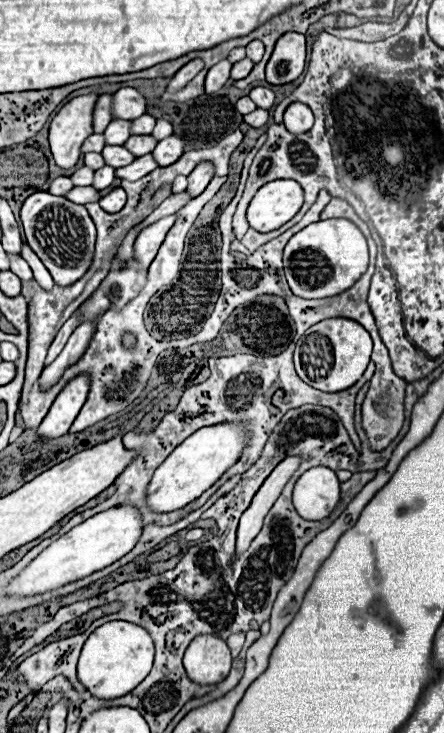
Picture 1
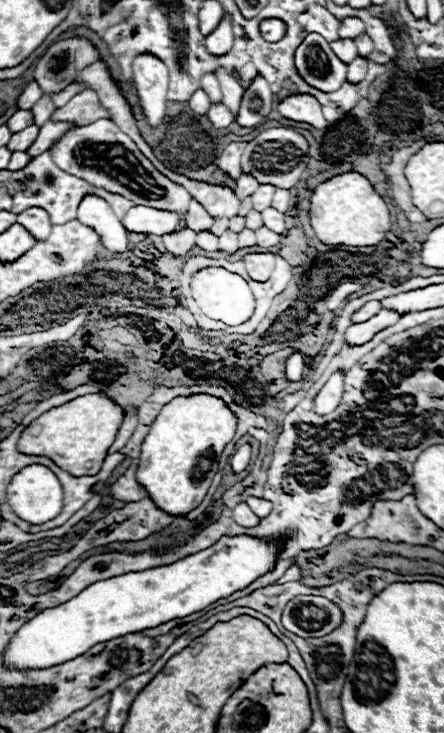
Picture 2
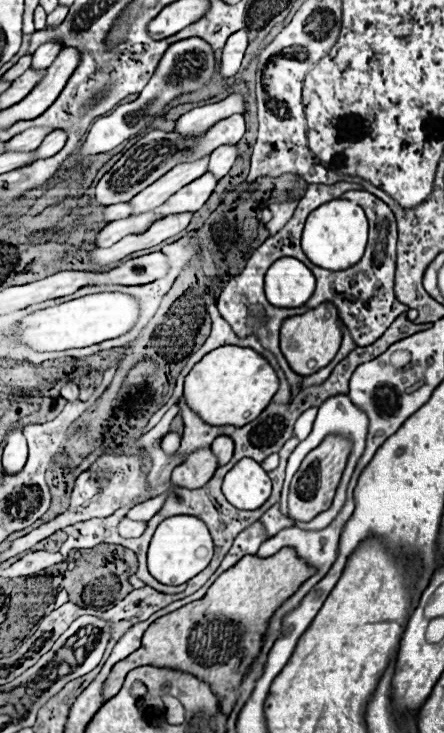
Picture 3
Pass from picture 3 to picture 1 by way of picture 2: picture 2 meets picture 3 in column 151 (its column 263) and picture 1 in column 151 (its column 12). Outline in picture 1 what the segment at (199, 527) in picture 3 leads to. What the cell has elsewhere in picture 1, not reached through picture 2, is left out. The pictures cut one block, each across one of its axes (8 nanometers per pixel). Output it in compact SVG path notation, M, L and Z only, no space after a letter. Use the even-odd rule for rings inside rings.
M116 620L96 628L80 654L78 678L90 694L100 698L120 698L120 694L132 692L152 670L154 662L154 642L148 630L138 624Z

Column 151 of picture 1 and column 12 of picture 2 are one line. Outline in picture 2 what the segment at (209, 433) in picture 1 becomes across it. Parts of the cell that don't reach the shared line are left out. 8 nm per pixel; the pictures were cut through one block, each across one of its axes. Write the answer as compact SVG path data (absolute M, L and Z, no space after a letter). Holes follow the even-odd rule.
M28 466L20 470L8 486L10 508L30 524L54 520L64 508L64 492L52 470Z

